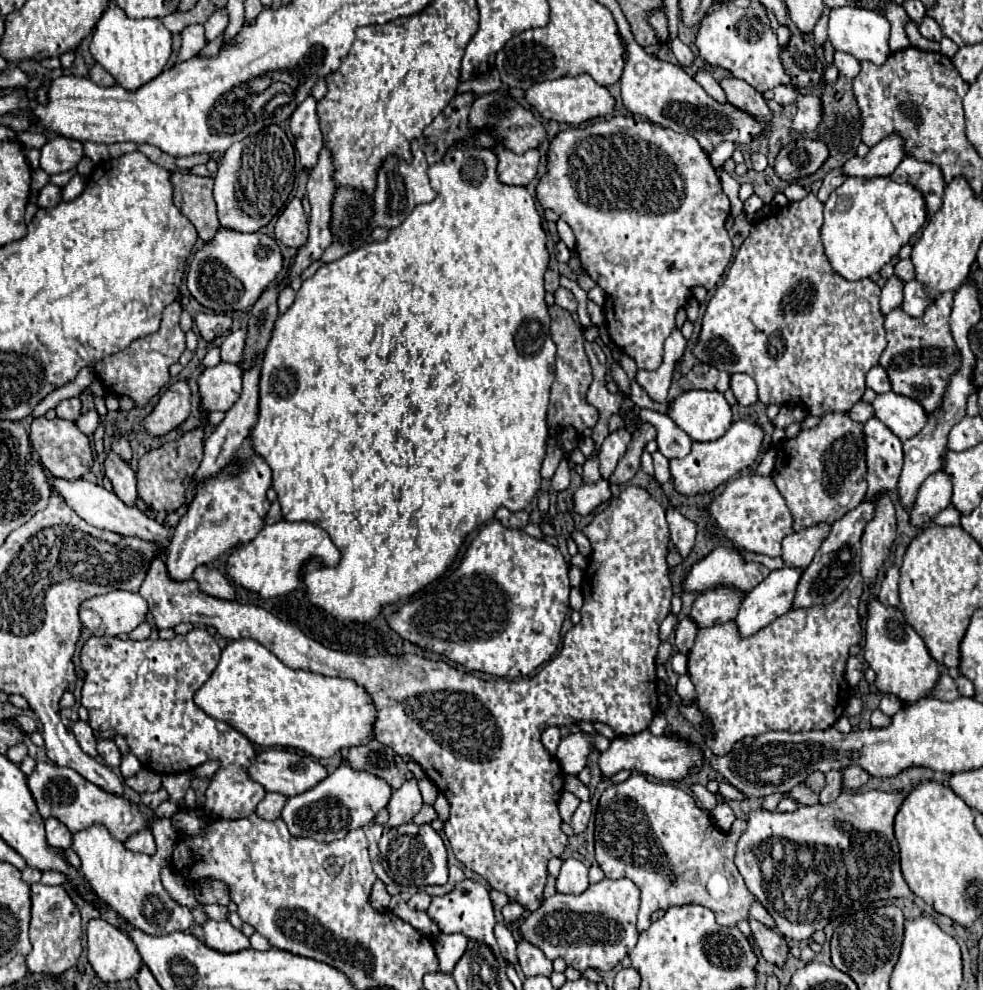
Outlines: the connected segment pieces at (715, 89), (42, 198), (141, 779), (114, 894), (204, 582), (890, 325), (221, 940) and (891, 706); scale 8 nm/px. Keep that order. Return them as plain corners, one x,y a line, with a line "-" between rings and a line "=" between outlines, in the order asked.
698,69
698,73
694,75
694,79
696,79
696,81
706,89
706,93
710,93
716,101
726,101
726,95
722,93
718,81
716,81
706,69
=
48,183
40,189
38,195
38,207
50,207
50,205
58,205
60,203
60,187
=
142,769
138,775
126,779
126,785
132,787
134,791
138,791
138,793
142,793
142,791
156,793
162,787
162,779
160,779
158,773
150,771
150,769
=
152,818
150,826
156,843
154,855
142,855
142,853
136,855
128,851
124,843
114,841
110,833
106,833
106,829
102,829
100,825
74,833
72,849
78,853
82,861
82,873
84,879
90,883
92,891
100,899
104,899
132,927
148,935
168,935
174,931
188,931
194,925
192,911
176,903
160,881
160,869
170,865
178,833
172,829
170,819
=
200,565
194,569
192,577
198,581
198,585
204,593
218,597
218,599
234,599
234,587
220,571
=
944,293
918,319
902,313
902,309
894,309
886,315
884,321
888,345
880,355
880,367
884,367
888,373
892,391
918,401
924,407
926,415
940,409
950,377
960,369
962,363
962,355
950,333
952,297
954,293
=
208,919
204,923
204,943
222,953
236,953
250,947
248,937
240,929
232,927
230,921
214,921
214,919
=
886,693
886,695
882,697
882,701
880,701
880,711
886,713
886,715
890,715
890,717
892,717
900,707
902,707
902,701
900,701
896,695
892,695
892,693

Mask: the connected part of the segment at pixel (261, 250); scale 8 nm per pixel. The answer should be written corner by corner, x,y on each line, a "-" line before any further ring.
220,227
216,235
190,257
186,287
202,307
218,313
244,311
258,301
262,291
278,277
282,267
282,253
272,237
260,231
240,233

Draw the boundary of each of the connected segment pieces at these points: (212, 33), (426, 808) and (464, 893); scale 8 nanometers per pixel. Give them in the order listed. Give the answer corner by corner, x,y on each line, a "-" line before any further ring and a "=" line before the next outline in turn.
214,11
214,15
204,23
204,29
206,29
206,41
216,39
216,37
224,31
224,27
226,27
226,23
218,21
218,15
216,15
216,11
=
424,803
424,805
422,805
422,809
414,815
414,819
412,819
412,821
414,821
416,825
422,825
422,823
430,823
430,821
432,821
432,819
436,819
436,817
438,817
438,815
436,815
434,807
=
466,879
462,883
456,885
456,889
444,897
434,897
430,907
428,907
428,917
438,925
440,933
462,933
470,939
476,939
476,941
482,941
486,945
490,945
490,949
496,953
496,957
502,961
504,967
506,961
500,957
498,953
498,945
496,945
496,939
494,939
494,925
496,925
496,917
494,917
494,907
492,907
492,901
490,901
490,895
488,895
488,889
472,879

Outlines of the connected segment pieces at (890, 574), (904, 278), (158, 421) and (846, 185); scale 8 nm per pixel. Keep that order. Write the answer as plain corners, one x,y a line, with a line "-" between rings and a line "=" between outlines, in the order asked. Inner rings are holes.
890,565
886,569
880,591
878,591
878,599
884,605
892,605
892,607
900,605
900,599
898,599
898,567
896,565
=
902,259
894,265
894,275
902,281
902,283
908,283
914,279
914,265
910,259
=
176,381
160,397
158,405
144,419
144,429
152,437
162,437
176,429
190,415
190,387
186,381
=
848,177
830,193
824,205
824,225
820,229
824,253
834,273
848,281
878,275
926,221
922,193
914,185
900,185
890,177

